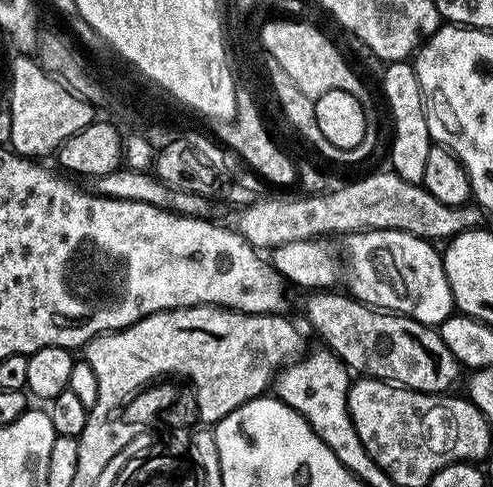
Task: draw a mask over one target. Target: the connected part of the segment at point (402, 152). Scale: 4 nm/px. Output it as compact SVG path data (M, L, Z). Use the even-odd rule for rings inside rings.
M407 60L392 62L384 69L381 81L383 81L383 94L387 97L387 106L391 109L391 118L395 121L390 169L397 176L401 176L401 180L422 183L425 176L425 160L433 143L429 136L429 124L423 107L423 93L415 75L414 65Z

